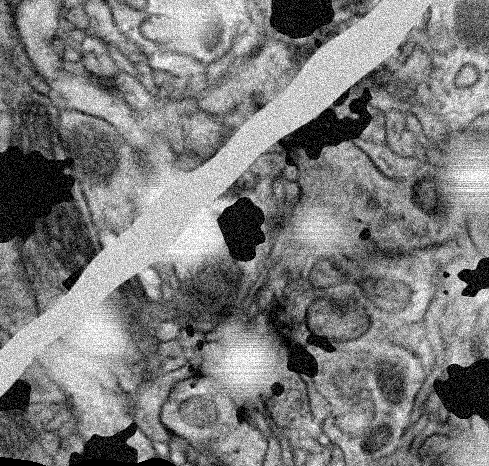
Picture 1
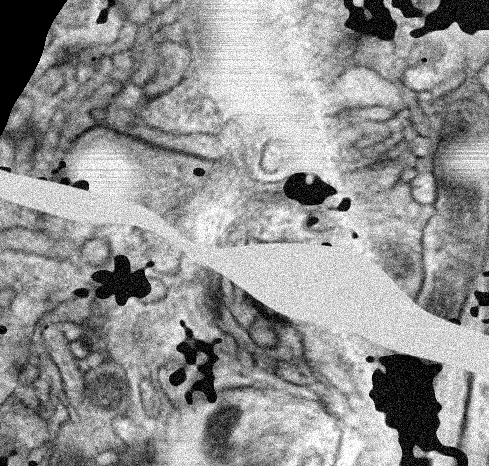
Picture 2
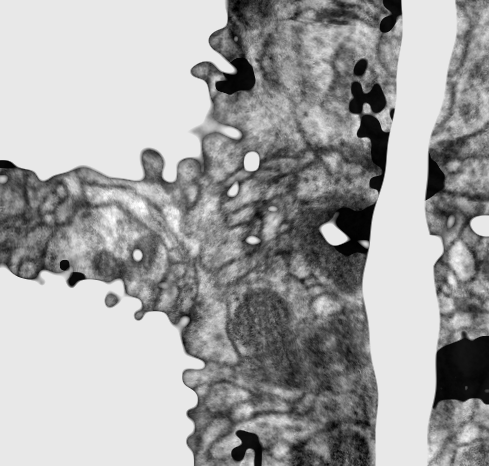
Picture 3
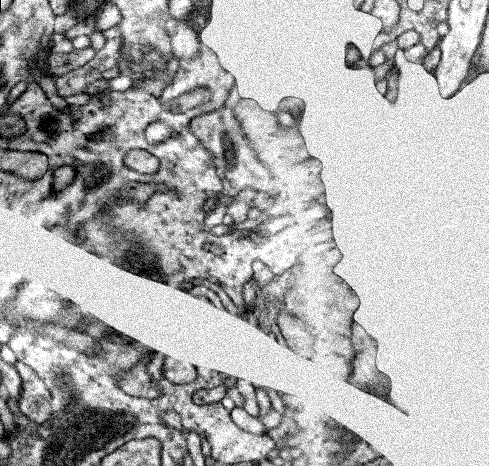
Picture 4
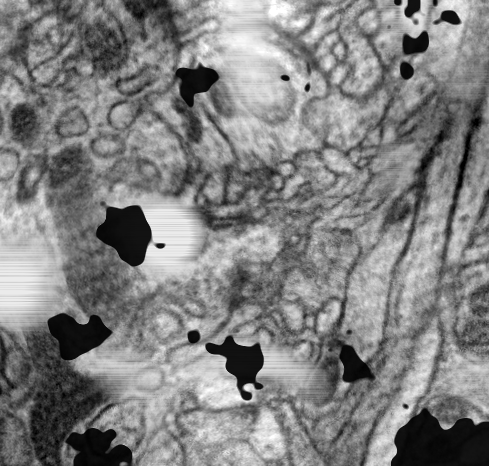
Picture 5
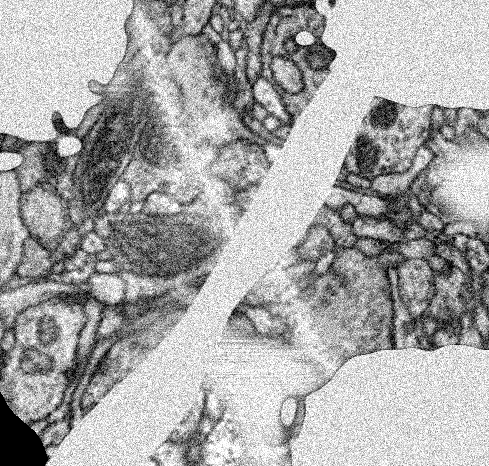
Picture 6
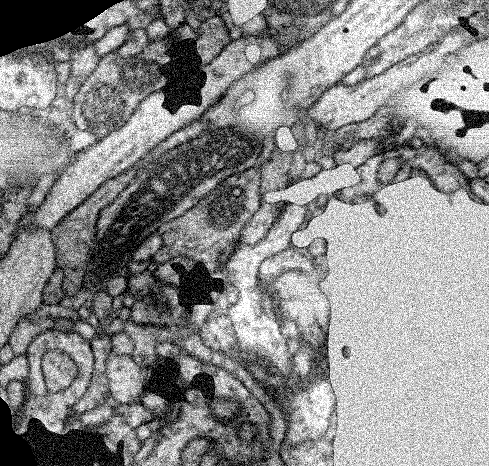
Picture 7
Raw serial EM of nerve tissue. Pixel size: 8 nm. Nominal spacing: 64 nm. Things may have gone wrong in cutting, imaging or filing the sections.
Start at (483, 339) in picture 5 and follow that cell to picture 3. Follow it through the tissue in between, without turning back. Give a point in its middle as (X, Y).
(349, 454)

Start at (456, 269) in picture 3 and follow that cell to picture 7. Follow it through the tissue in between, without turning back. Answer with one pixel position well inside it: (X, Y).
(121, 344)

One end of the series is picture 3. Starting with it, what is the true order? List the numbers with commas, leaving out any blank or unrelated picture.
3, 6, 1, 7, 2, 4, 5

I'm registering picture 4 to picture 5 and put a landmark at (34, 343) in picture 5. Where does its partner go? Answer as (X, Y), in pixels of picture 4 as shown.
(50, 375)

